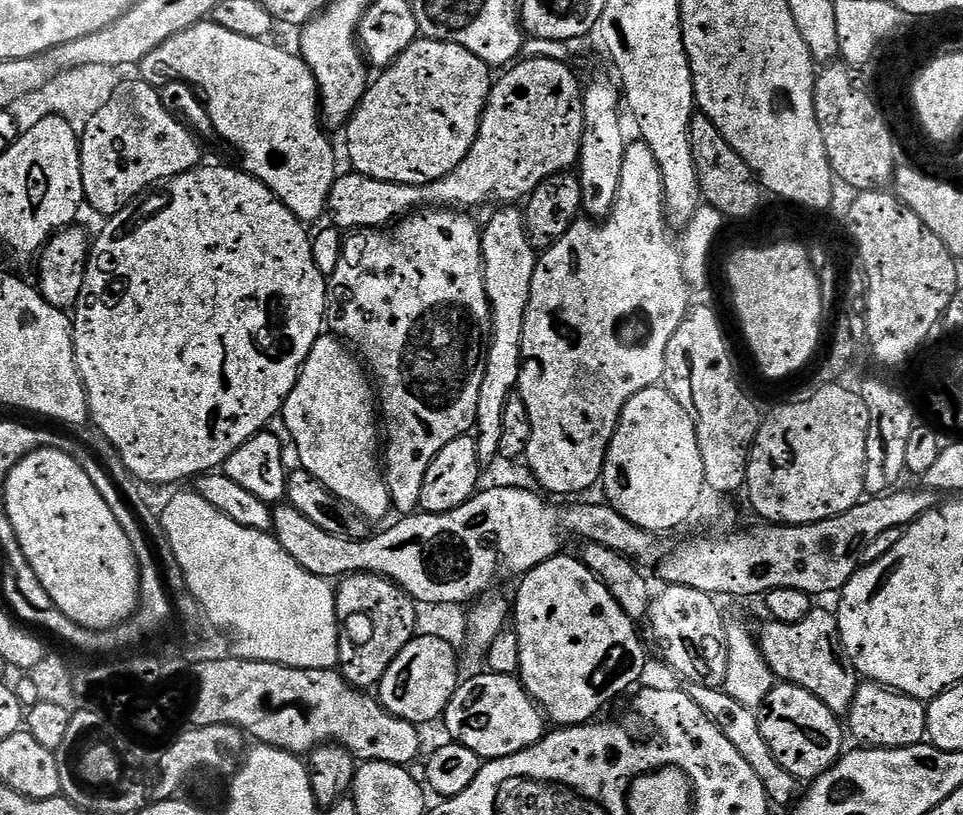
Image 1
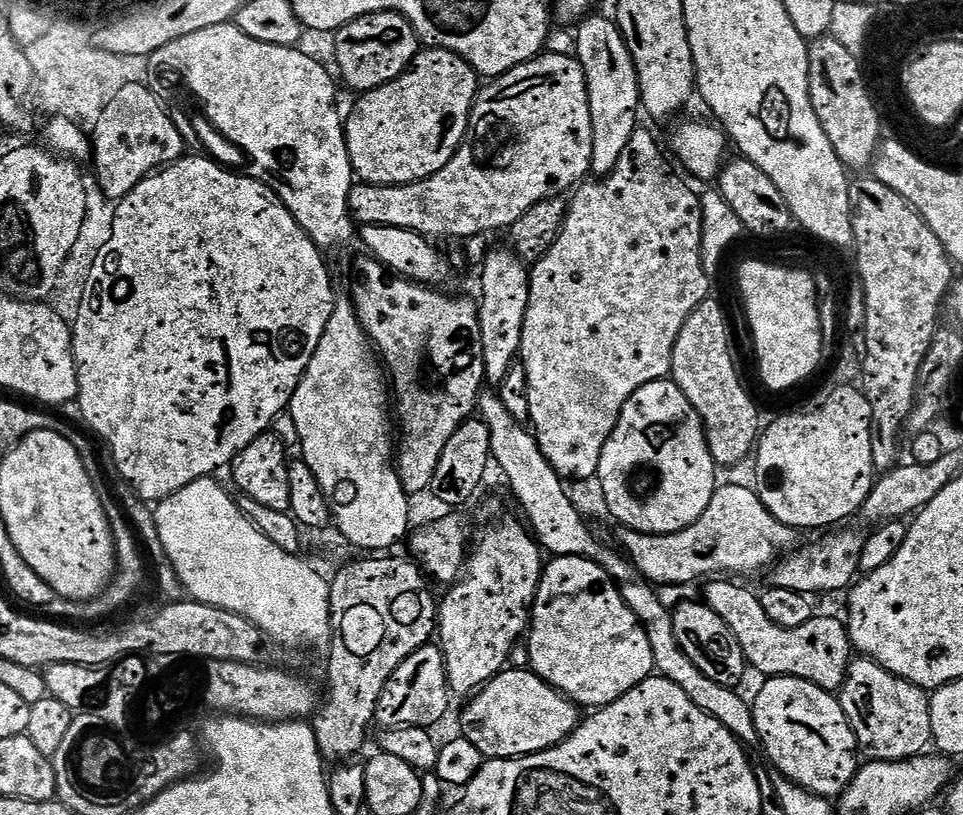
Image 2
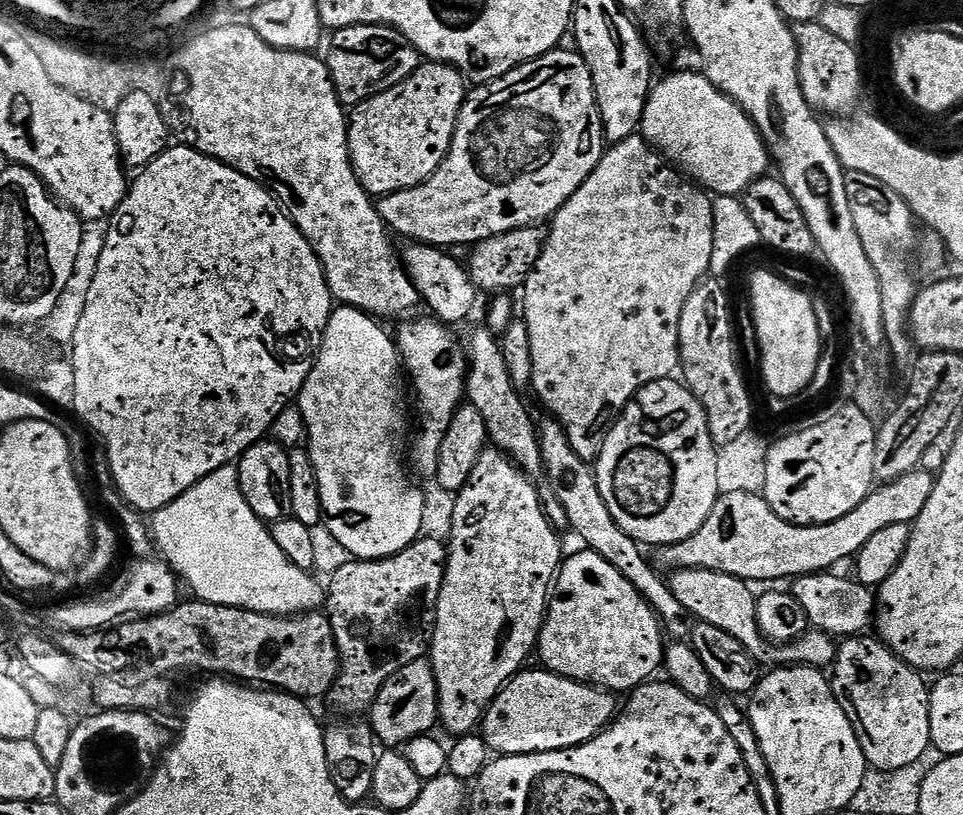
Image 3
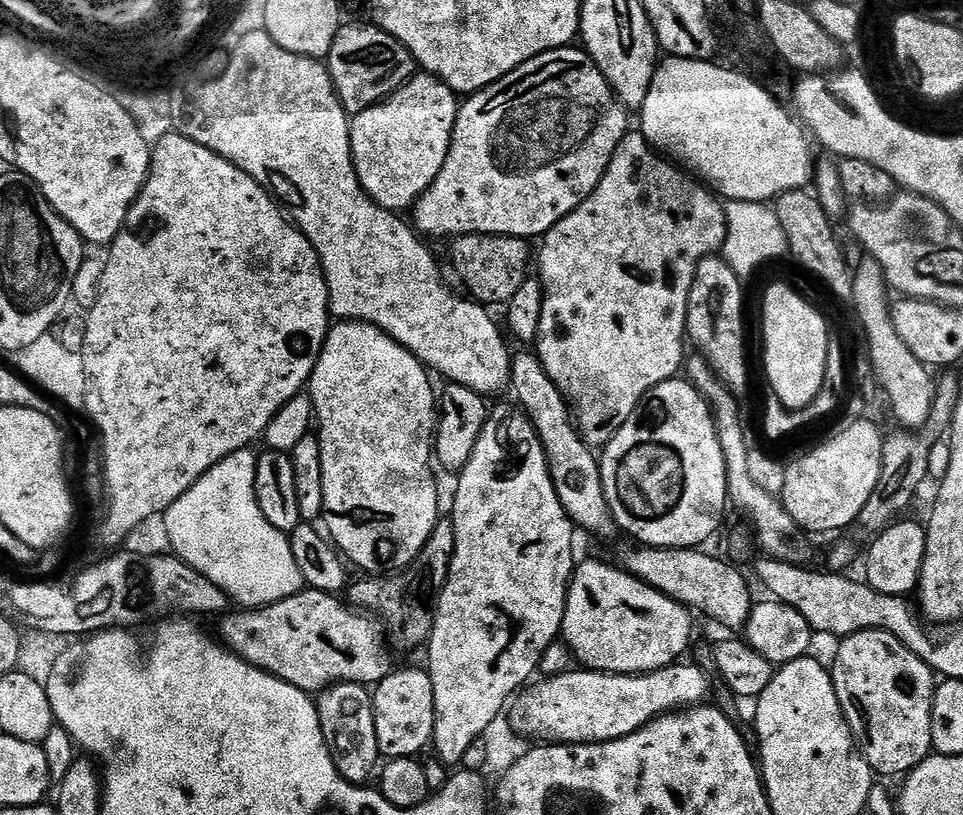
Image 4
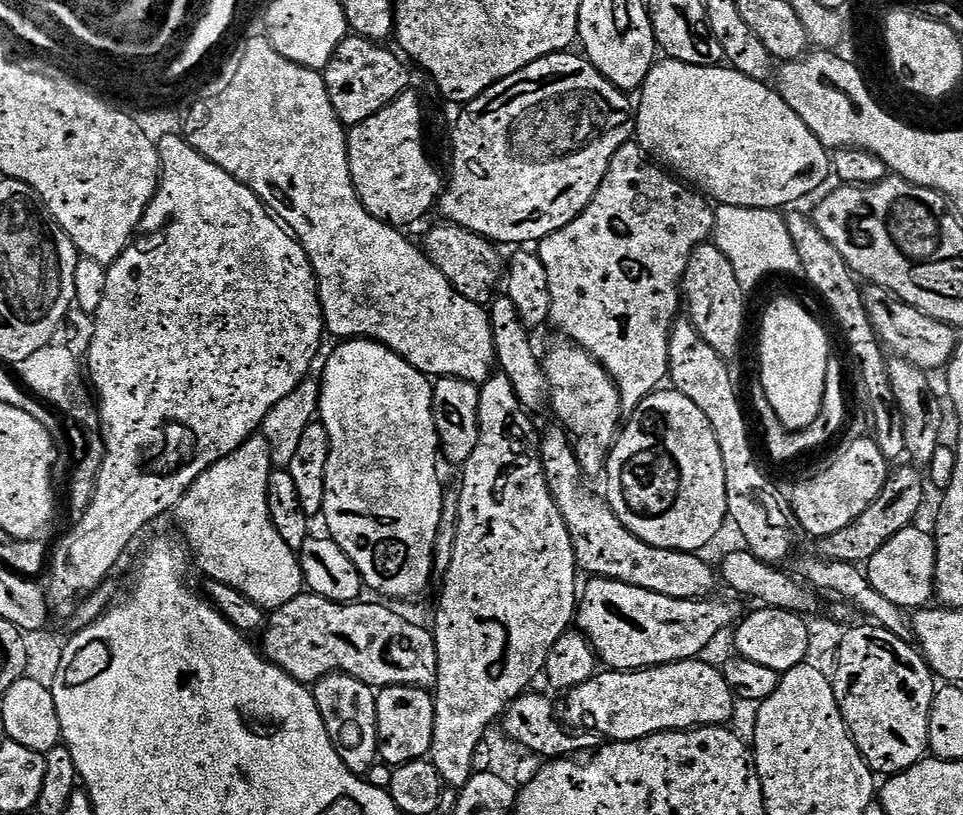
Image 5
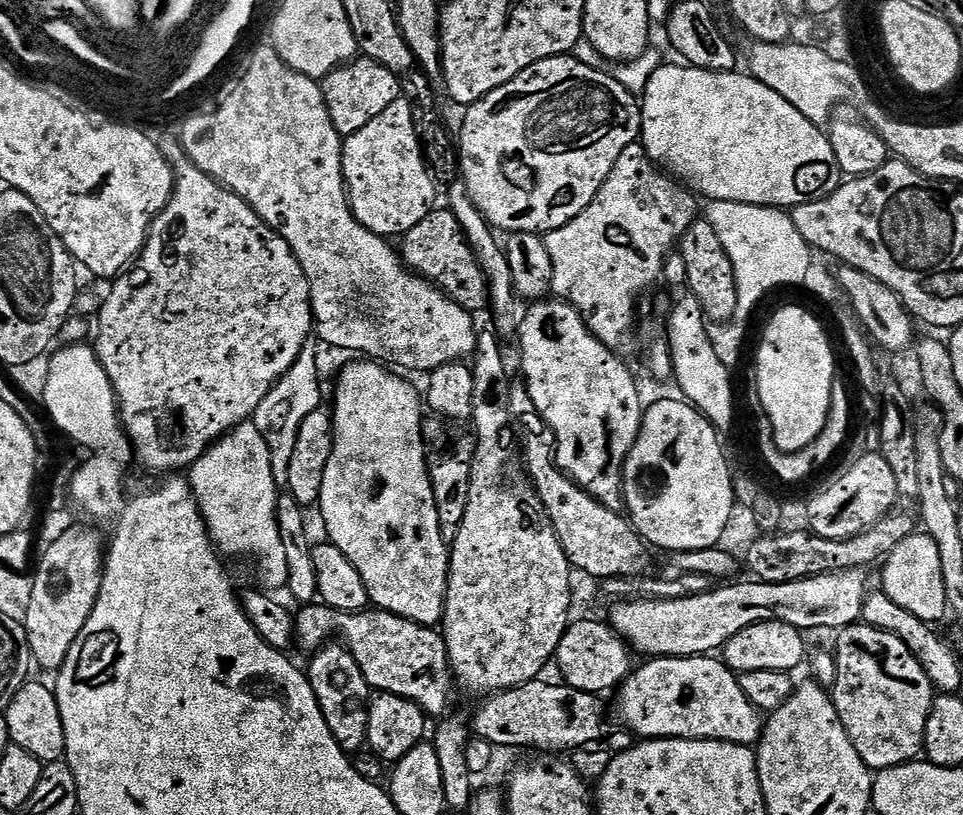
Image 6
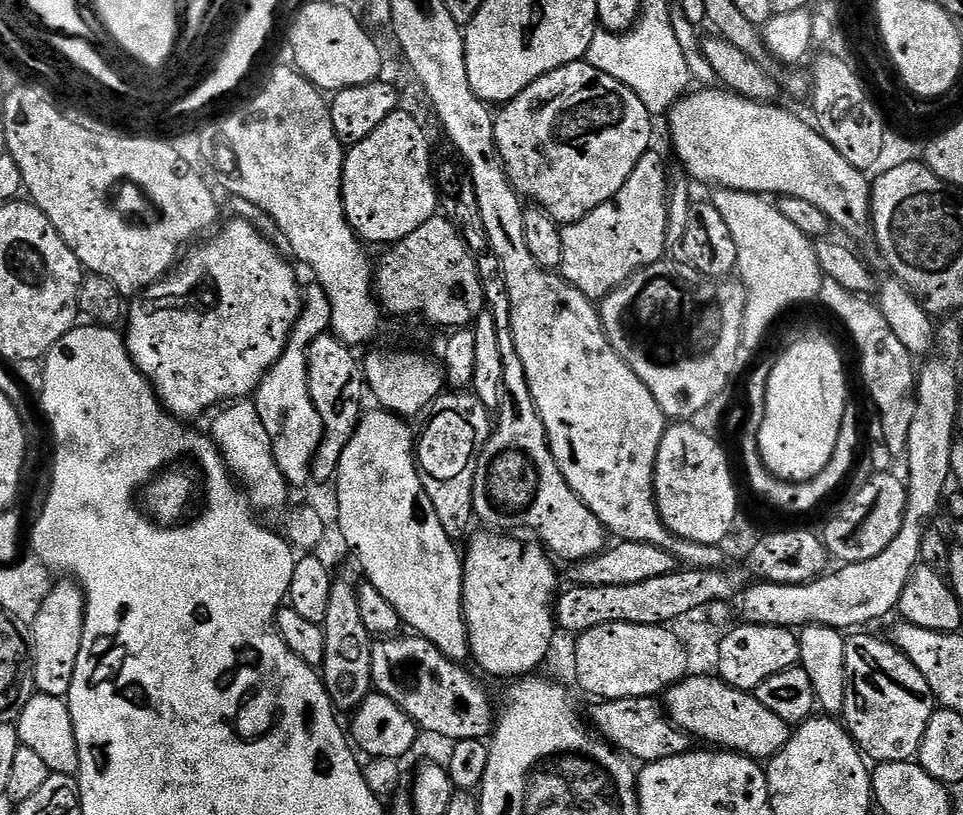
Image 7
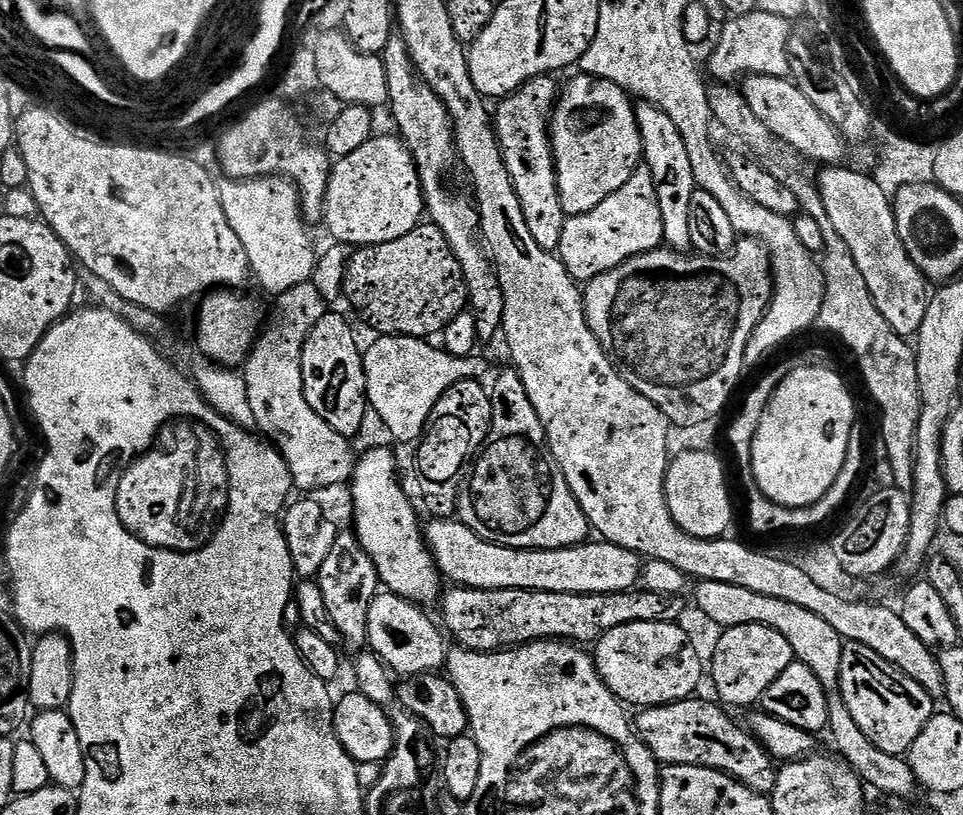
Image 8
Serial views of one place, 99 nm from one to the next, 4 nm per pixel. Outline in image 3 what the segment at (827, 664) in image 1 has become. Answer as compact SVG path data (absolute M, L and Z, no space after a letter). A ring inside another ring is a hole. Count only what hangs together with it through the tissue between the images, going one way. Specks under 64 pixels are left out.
M682 568L671 573L670 583L674 590L674 598L678 598L678 602L682 602L682 606L688 611L689 617L710 626L718 626L718 630L726 630L726 634L738 638L738 642L742 642L745 650L761 665L803 666L821 670L835 665L838 644L827 632L809 630L804 635L799 636L798 639L791 640L789 644L777 644L767 640L760 633L758 618L756 617L757 593L751 592L748 589L751 587L745 581L714 570Z

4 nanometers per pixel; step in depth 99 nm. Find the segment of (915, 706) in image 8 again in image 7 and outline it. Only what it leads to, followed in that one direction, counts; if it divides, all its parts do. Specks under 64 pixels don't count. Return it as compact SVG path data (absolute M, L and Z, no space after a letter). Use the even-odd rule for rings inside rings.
M849 635L844 642L846 650L846 698L844 699L843 723L846 731L865 757L873 761L911 761L920 751L920 743L926 734L926 726L938 705L926 678L914 666L907 655L895 643L887 644L876 636Z

